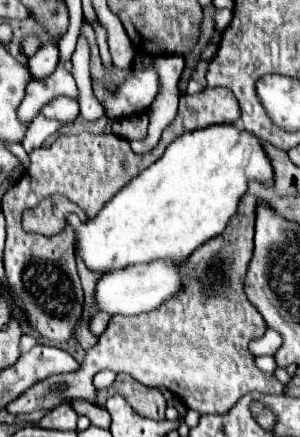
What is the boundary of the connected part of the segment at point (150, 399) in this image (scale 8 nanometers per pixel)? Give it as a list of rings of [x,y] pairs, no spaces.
[[[117,374],[117,380],[113,382],[113,386],[97,390],[97,404],[105,402],[111,394],[125,396],[127,402],[135,408],[135,412],[145,418],[165,420],[165,412],[163,412],[163,418],[157,414],[157,402],[159,400],[165,402],[165,396],[157,388],[147,388],[147,386],[139,384],[129,374]]]

